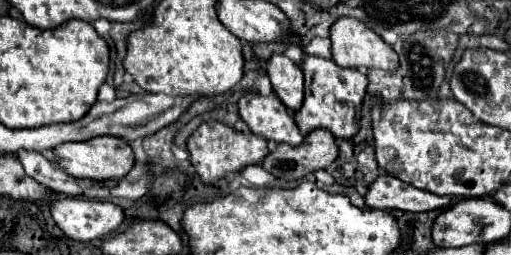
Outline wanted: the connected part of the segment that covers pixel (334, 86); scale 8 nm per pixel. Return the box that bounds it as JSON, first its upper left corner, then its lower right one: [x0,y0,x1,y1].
[293,55,367,139]

